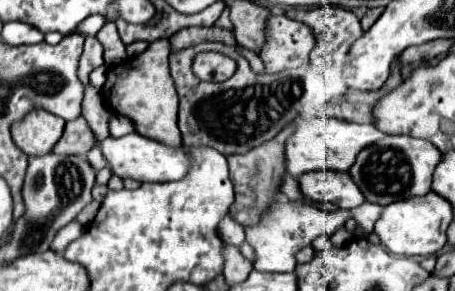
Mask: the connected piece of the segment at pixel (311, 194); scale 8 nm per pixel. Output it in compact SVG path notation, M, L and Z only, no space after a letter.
M311 171L299 177L299 187L305 197L329 201L339 209L355 209L365 203L363 191L359 191L351 175L343 171Z

